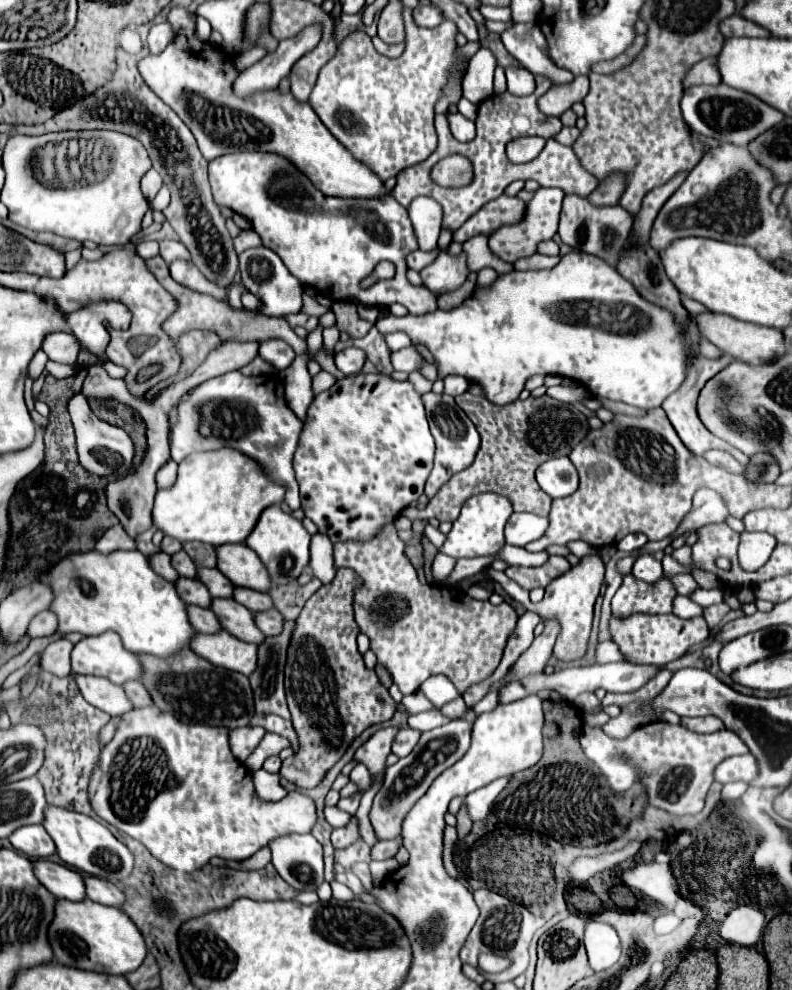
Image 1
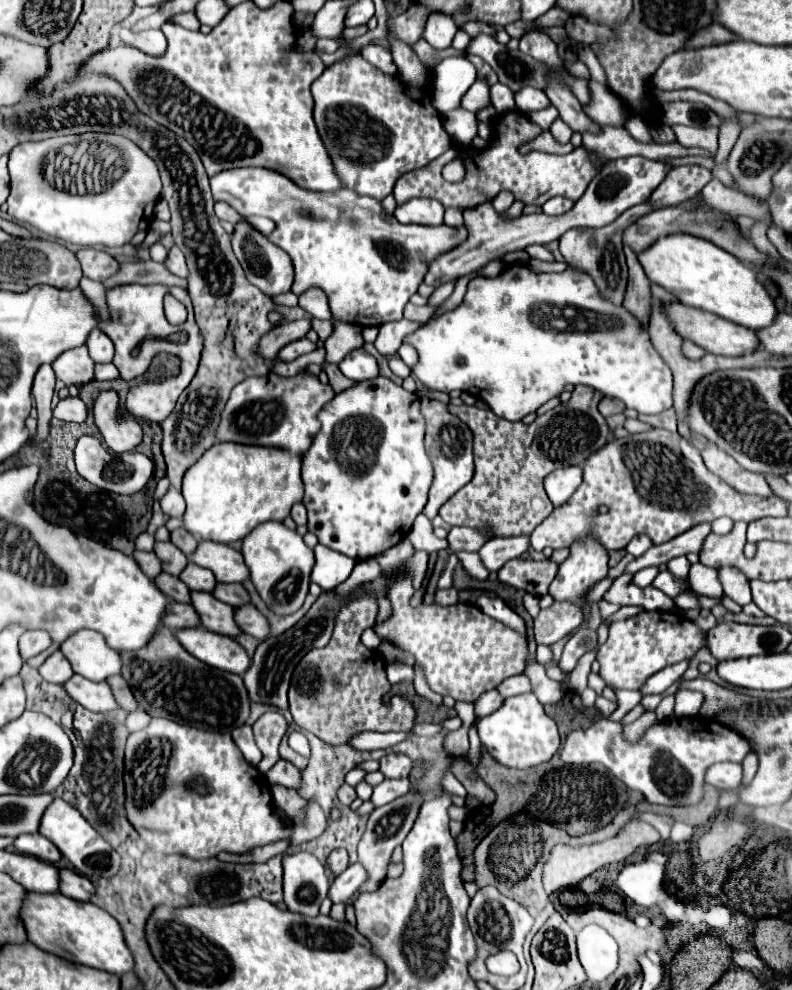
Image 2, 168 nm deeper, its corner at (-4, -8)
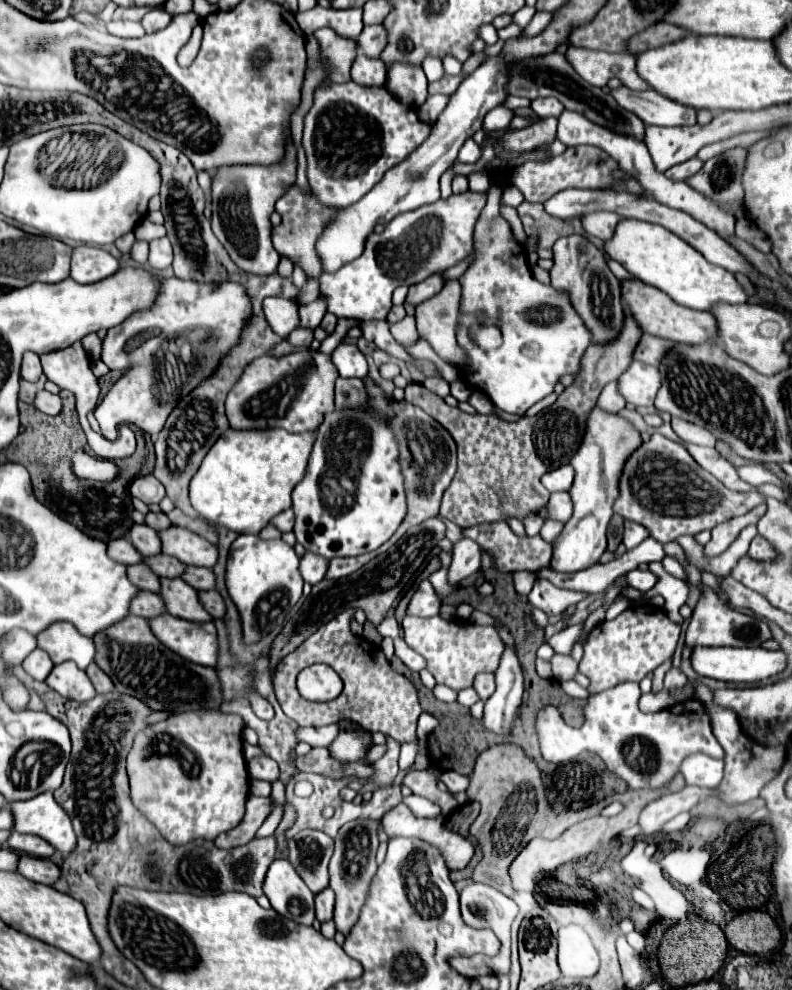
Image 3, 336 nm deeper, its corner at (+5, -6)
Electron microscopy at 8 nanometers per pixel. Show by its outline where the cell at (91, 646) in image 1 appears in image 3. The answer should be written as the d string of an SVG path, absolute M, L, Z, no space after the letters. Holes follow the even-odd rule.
M56 622L36 638L38 648L46 650L54 664L72 660L78 664L80 670L86 670L96 658L96 646L92 638L82 636L70 622Z

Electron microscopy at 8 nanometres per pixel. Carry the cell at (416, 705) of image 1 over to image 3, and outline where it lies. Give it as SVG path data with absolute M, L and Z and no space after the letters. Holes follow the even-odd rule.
M396 638L396 640L394 640L394 648L396 648L396 656L398 656L412 672L420 672L420 670L426 666L424 658L422 658L418 652L414 652L404 640Z

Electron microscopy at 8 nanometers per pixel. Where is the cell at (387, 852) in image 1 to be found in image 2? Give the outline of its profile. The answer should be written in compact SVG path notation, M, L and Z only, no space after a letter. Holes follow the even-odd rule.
M351 864L341 876L337 876L333 880L333 884L329 886L329 900L333 904L339 904L339 902L347 902L347 898L365 882L365 870L359 868L359 864Z

